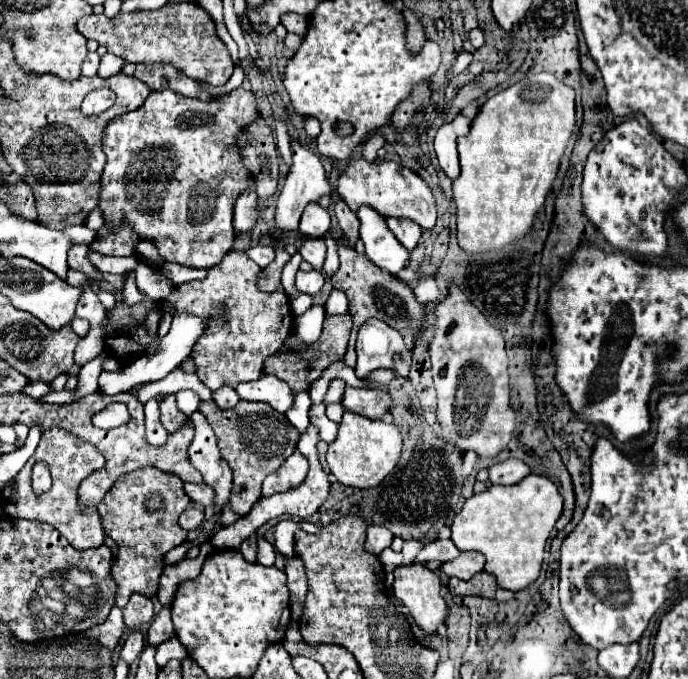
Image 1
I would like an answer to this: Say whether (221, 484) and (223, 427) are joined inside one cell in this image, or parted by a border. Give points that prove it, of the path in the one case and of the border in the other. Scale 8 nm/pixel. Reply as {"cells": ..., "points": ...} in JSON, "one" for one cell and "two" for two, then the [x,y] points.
{"cells":"two","points":[[199,411],[206,417],[208,424],[214,430],[222,456],[226,459],[233,472],[233,488],[231,489],[229,502]]}

